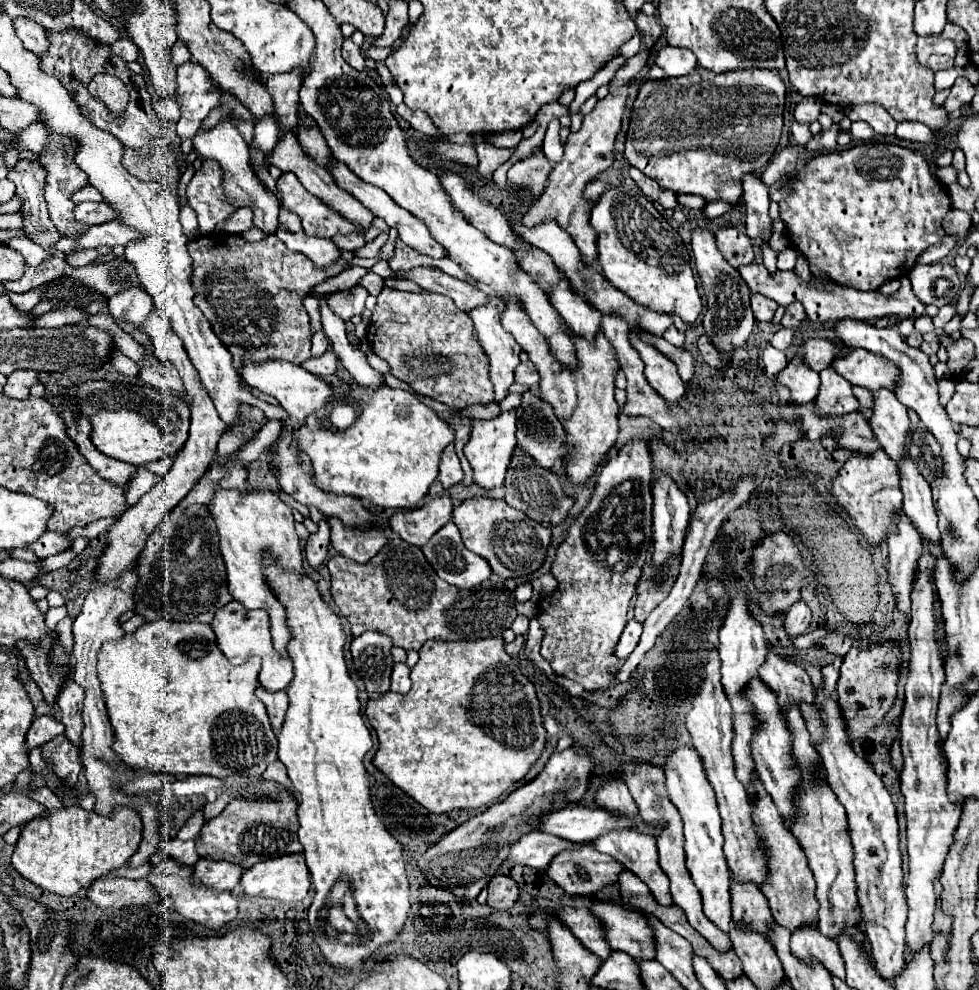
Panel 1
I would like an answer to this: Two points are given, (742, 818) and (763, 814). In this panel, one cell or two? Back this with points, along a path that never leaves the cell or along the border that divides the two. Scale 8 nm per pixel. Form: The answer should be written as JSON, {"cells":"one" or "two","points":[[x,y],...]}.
{"cells":"two","points":[[752,800],[754,826],[758,833],[759,841],[761,841],[761,847],[766,853],[766,860],[769,866],[769,877],[766,878],[761,888]]}

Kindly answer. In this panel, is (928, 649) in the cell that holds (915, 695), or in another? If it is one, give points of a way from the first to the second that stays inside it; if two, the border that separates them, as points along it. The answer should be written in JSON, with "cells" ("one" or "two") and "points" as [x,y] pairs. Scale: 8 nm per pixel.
{"cells":"one","points":[[919,673]]}

